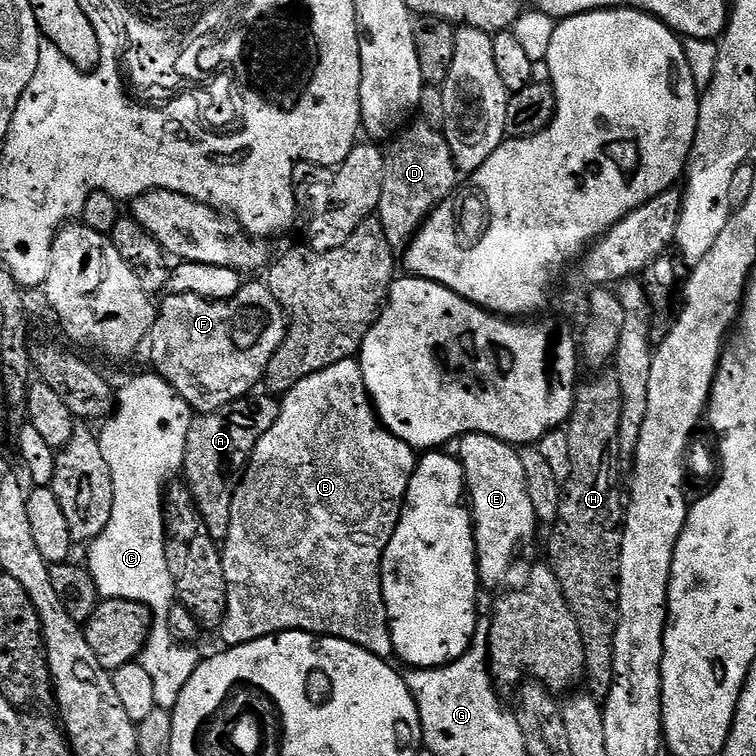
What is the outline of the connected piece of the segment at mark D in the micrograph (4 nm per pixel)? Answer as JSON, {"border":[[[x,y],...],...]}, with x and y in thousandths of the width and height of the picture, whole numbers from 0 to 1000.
{"border":[[[565,161],[554,163],[536,168],[508,201],[508,239],[500,284],[521,331],[538,328],[561,291],[606,247],[606,224],[586,173]]]}

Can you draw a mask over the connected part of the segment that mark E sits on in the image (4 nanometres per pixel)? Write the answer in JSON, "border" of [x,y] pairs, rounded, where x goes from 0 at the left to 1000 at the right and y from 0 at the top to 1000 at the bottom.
{"border":[[[620,571],[607,583],[606,591],[630,705],[630,757],[642,779],[656,778],[671,759],[688,718],[701,713],[712,700],[706,669],[696,648],[696,627],[690,622],[687,597],[668,582]]]}

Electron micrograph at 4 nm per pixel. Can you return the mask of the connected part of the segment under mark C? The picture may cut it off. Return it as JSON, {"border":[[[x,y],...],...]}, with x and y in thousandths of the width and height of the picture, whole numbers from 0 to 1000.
{"border":[[[200,496],[180,497],[171,508],[156,513],[151,544],[136,557],[138,567],[131,567],[135,602],[140,604],[140,616],[146,616],[146,627],[151,632],[151,675],[146,675],[146,690],[140,701],[135,701],[132,710],[115,721],[114,750],[124,765],[134,790],[183,796],[201,810],[201,832],[196,848],[185,861],[183,876],[188,886],[198,892],[206,935],[225,939],[235,929],[235,918],[241,918],[246,902],[251,902],[251,892],[257,892],[267,872],[263,856],[237,852],[225,839],[222,813],[228,810],[235,790],[230,765],[225,765],[225,749],[220,743],[217,726],[217,652],[220,642],[231,631],[228,628],[231,624],[234,628],[242,620],[246,574],[251,574],[257,546],[251,536],[212,496]]]}

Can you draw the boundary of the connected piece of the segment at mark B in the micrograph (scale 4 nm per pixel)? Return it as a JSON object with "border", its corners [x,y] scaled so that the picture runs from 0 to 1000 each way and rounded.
{"border":[[[475,475],[442,479],[442,484],[431,484],[431,489],[410,495],[410,500],[399,500],[399,505],[374,520],[368,558],[362,558],[362,563],[357,563],[357,569],[352,569],[352,574],[341,579],[341,590],[336,590],[323,630],[312,644],[310,664],[304,669],[304,706],[294,716],[299,759],[299,812],[291,824],[288,840],[298,847],[295,851],[300,856],[313,857],[316,852],[365,841],[369,836],[413,836],[418,841],[440,841],[458,849],[468,849],[468,854],[479,854],[479,860],[489,860],[489,865],[496,868],[517,869],[519,840],[513,833],[513,808],[508,802],[503,750],[511,722],[529,689],[552,607],[552,599],[541,587],[532,585],[532,579],[504,562],[497,538],[487,525]]]}

